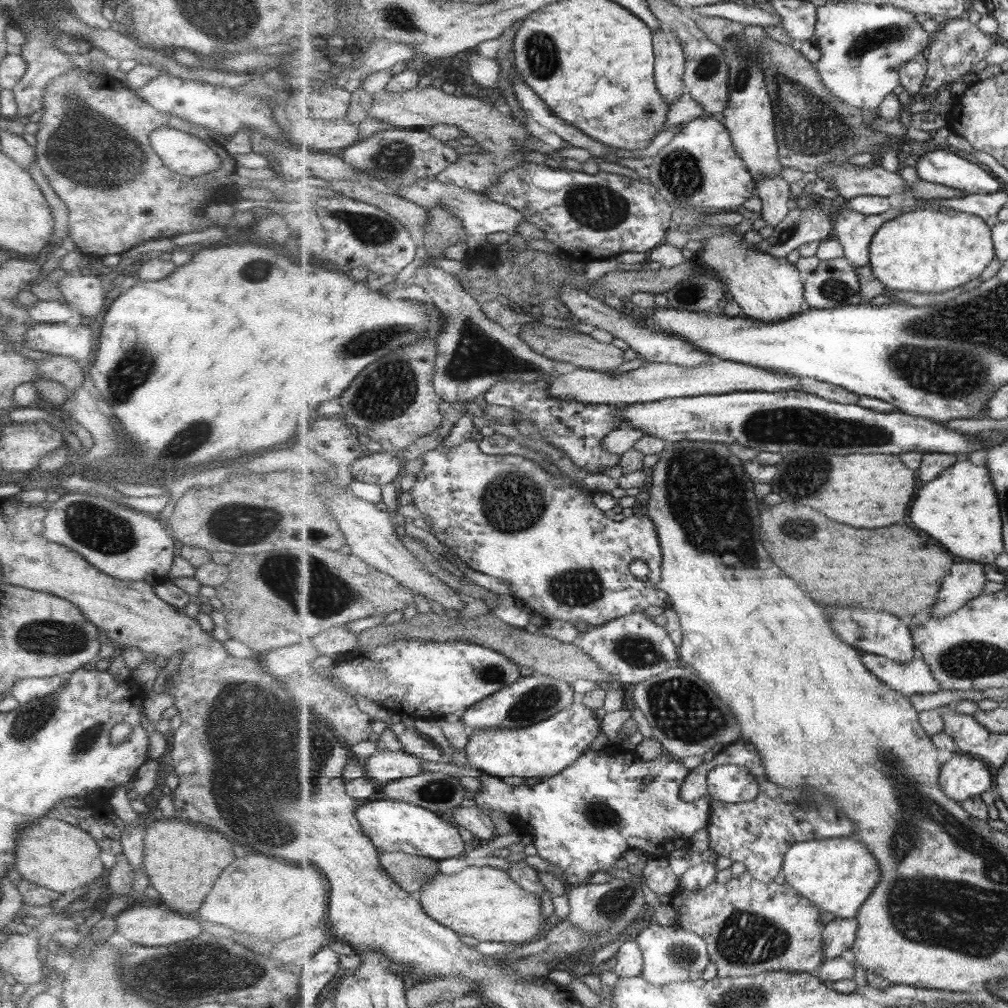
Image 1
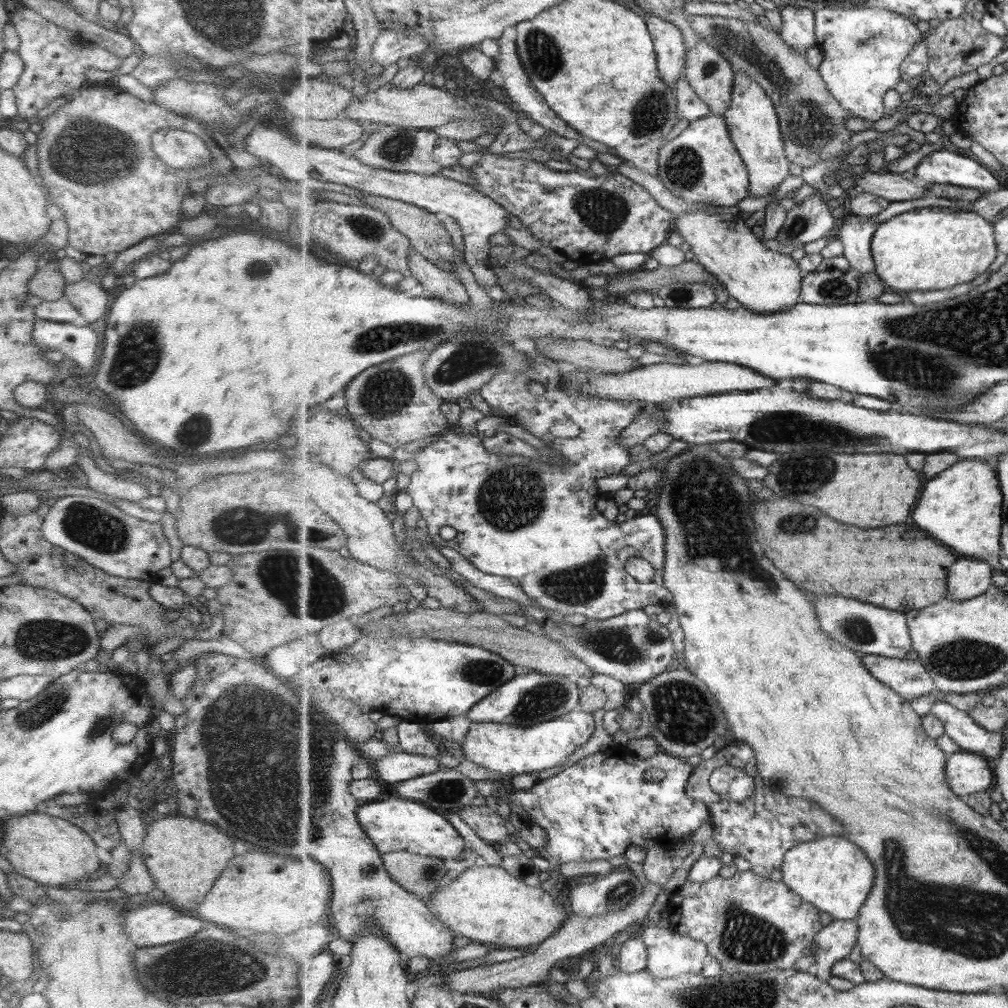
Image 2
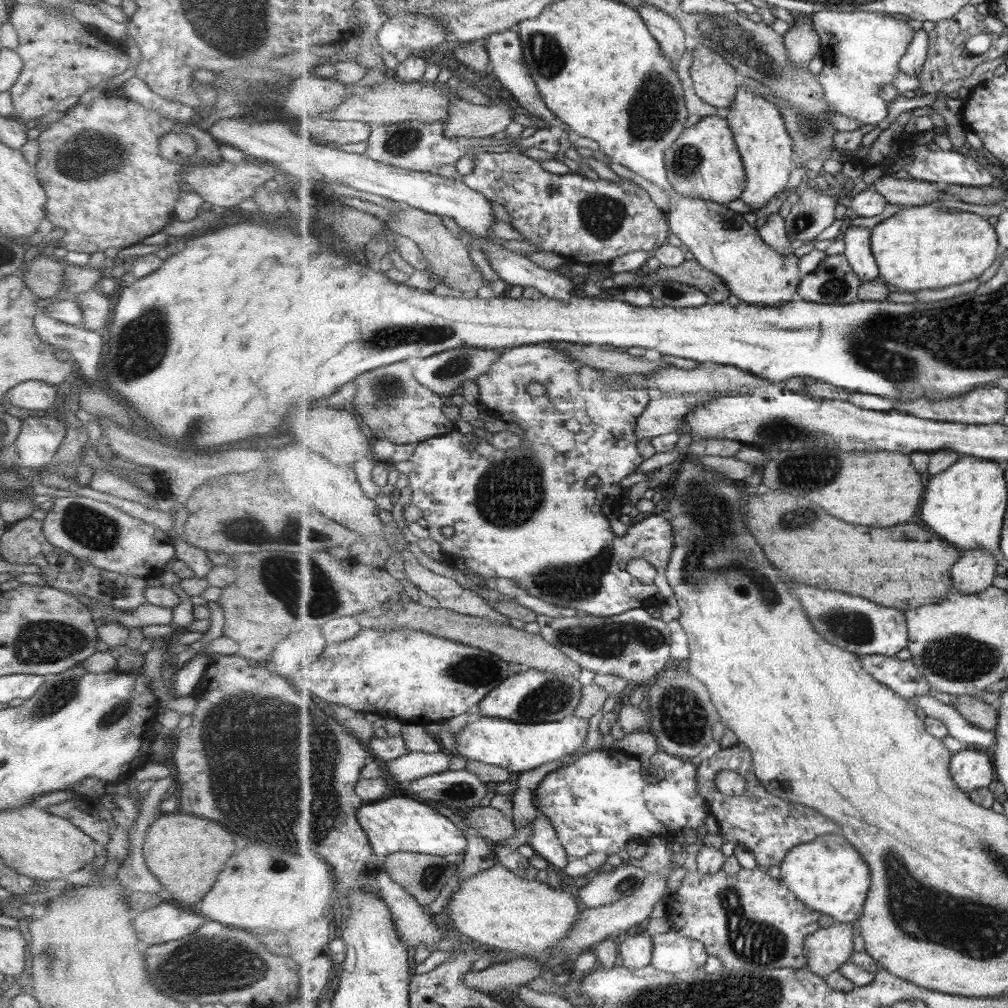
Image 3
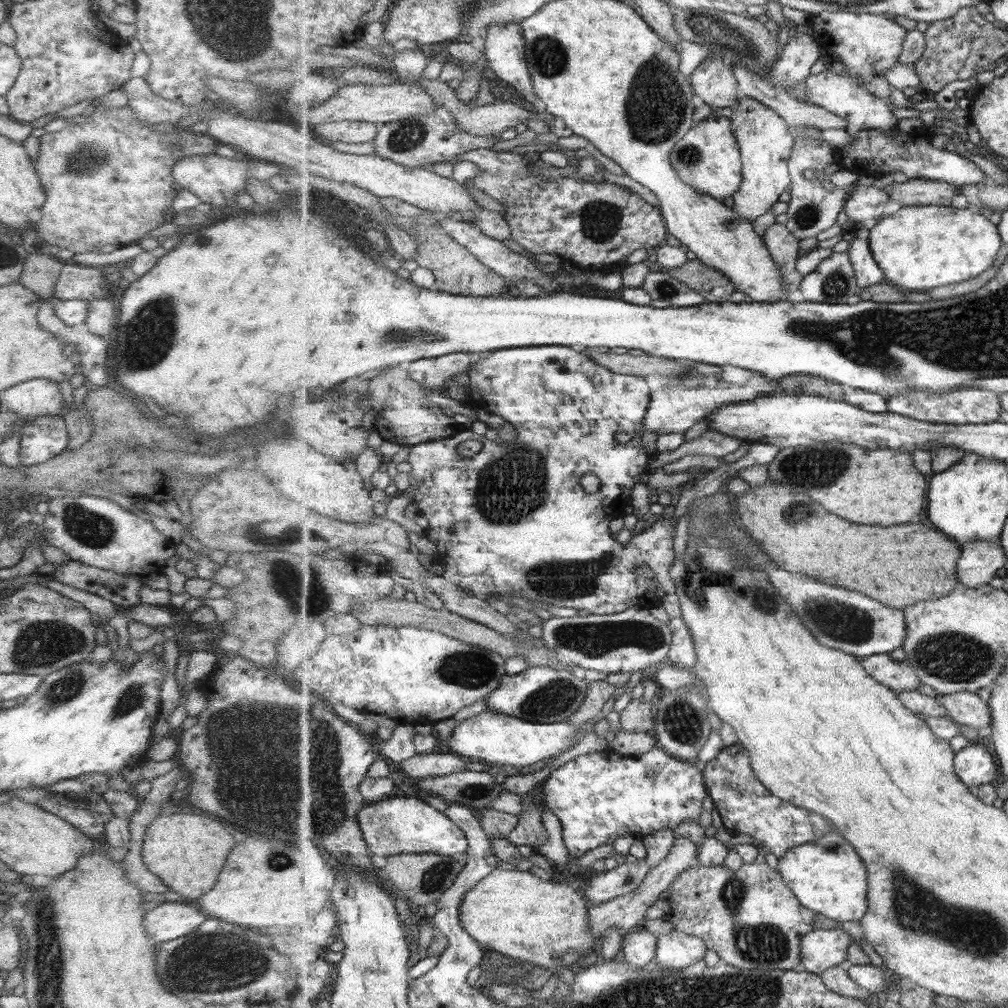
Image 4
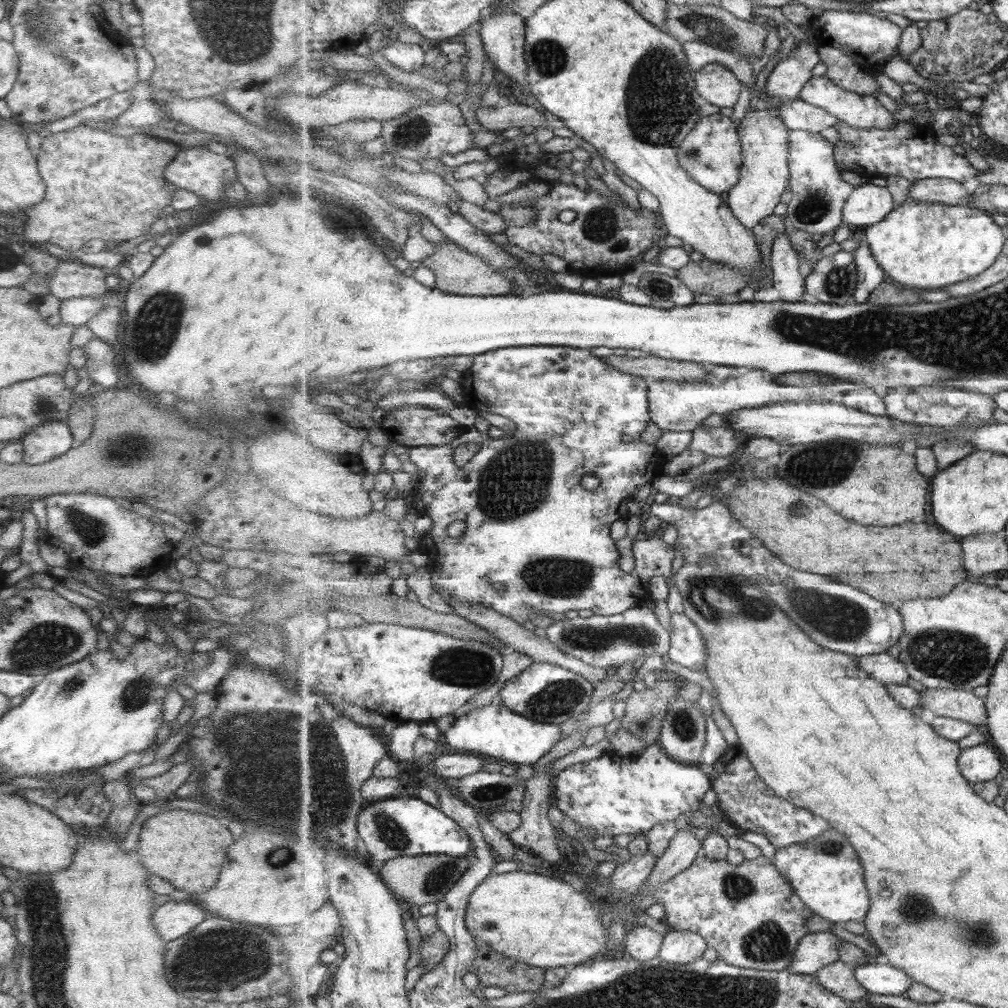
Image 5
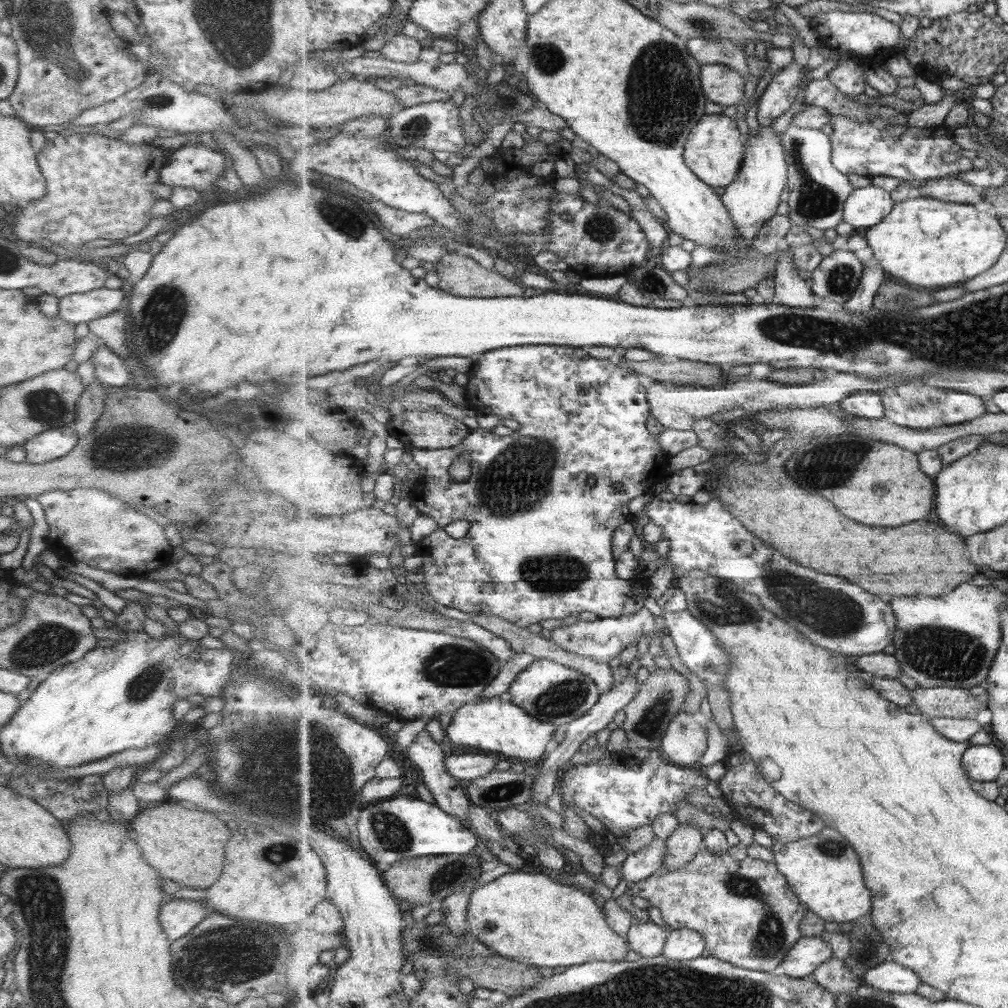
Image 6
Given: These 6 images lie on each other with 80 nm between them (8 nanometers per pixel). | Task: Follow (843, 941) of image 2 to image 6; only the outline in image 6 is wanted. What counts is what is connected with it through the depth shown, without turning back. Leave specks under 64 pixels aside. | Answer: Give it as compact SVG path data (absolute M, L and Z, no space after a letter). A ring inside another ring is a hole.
M823 934L802 936L779 966L778 972L797 978L810 977L817 967L833 957L833 949Z

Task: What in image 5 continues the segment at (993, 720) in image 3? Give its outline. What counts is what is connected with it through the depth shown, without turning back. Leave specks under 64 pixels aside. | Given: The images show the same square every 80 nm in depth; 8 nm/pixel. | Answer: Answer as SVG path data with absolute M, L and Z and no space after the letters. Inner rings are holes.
M927 688L921 692L922 708L931 710L936 716L955 718L975 725L979 729L985 728L988 721L986 699L977 696L973 691L959 688Z

